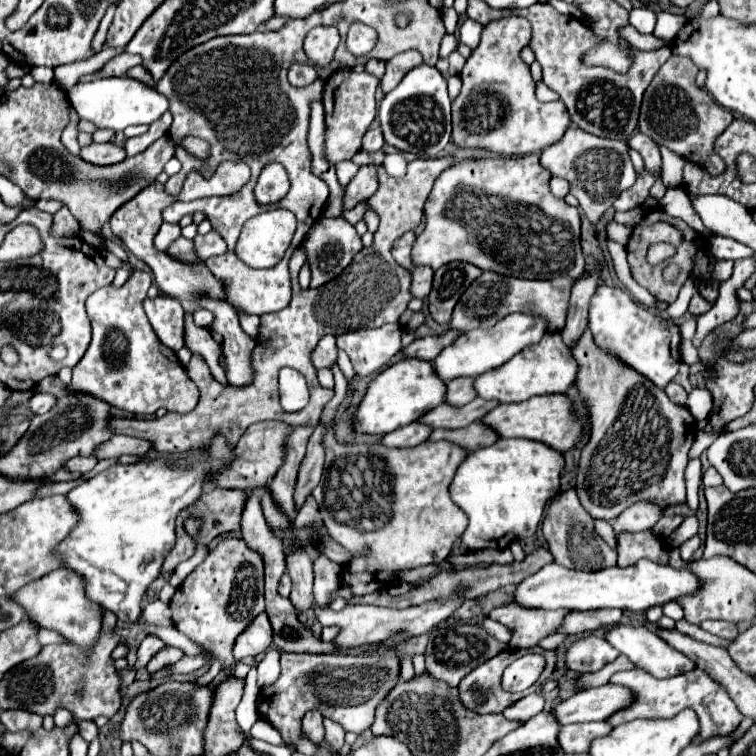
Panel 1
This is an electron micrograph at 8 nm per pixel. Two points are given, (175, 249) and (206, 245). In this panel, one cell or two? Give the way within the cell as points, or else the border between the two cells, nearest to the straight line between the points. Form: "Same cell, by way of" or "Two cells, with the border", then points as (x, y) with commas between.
Two cells, with the border (193, 239), (194, 252), (196, 253), (196, 256), (199, 257), (200, 260)

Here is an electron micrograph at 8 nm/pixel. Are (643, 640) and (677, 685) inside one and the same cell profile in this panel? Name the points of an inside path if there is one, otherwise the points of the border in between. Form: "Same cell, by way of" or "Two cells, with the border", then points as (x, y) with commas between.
Two cells, with the border (635, 667), (646, 670), (646, 672), (659, 679), (671, 678), (697, 667)

